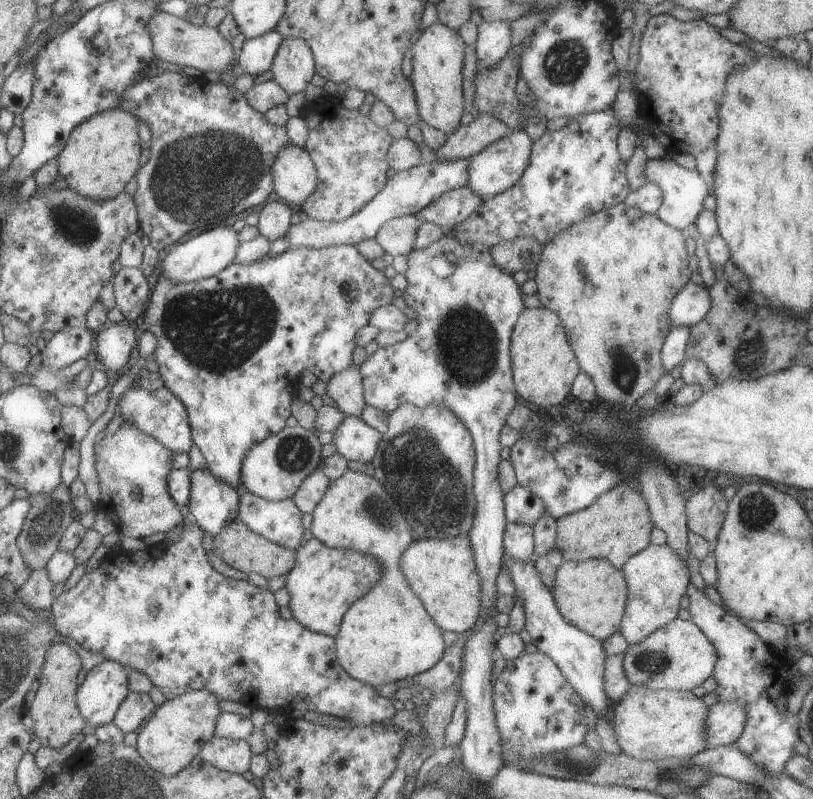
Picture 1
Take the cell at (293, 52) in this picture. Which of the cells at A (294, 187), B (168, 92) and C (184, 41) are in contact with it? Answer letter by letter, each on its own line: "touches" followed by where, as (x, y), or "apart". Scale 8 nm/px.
A: apart
B: touches (280, 86)
C: apart

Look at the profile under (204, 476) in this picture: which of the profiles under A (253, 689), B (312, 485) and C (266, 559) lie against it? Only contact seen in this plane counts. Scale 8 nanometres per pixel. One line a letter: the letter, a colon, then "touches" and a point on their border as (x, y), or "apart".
A: touches (195, 524)
B: apart
C: touches (224, 525)

